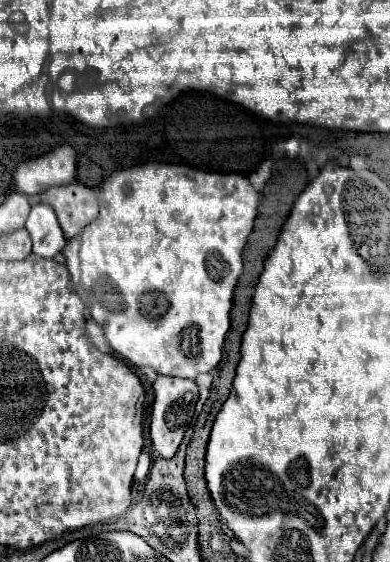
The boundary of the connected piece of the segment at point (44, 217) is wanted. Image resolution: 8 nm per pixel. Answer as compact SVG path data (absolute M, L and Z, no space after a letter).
M38 203L32 207L30 217L26 221L26 229L32 237L32 253L40 257L54 257L62 251L62 245L66 245L64 233L58 225L56 213L50 205Z

